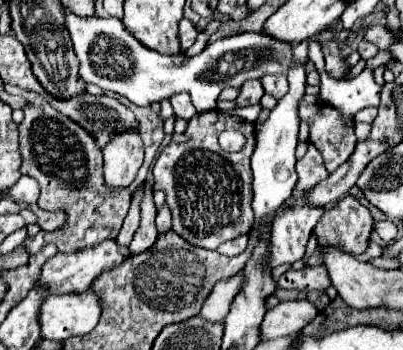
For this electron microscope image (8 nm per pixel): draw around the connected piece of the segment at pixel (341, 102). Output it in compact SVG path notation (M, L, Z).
M315 40L311 42L311 48L309 48L309 60L315 64L315 68L321 76L321 84L319 84L321 100L327 102L329 106L333 106L335 110L339 110L339 114L343 116L345 122L353 120L355 114L363 108L379 106L381 86L373 80L371 68L365 68L359 76L355 76L347 82L339 82L325 72L323 54Z

